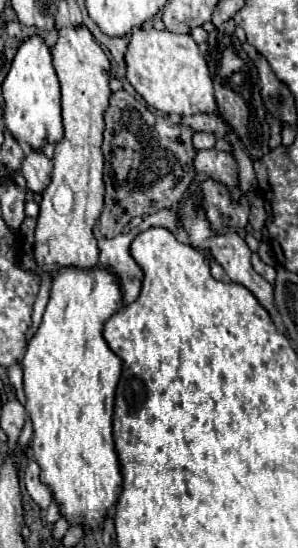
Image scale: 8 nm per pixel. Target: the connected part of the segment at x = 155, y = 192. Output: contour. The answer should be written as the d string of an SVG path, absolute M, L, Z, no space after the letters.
M121 89L111 95L103 133L105 207L99 219L105 239L119 235L137 215L147 217L161 209L171 209L175 201L181 201L195 177L191 137L191 129L153 113L127 91Z

